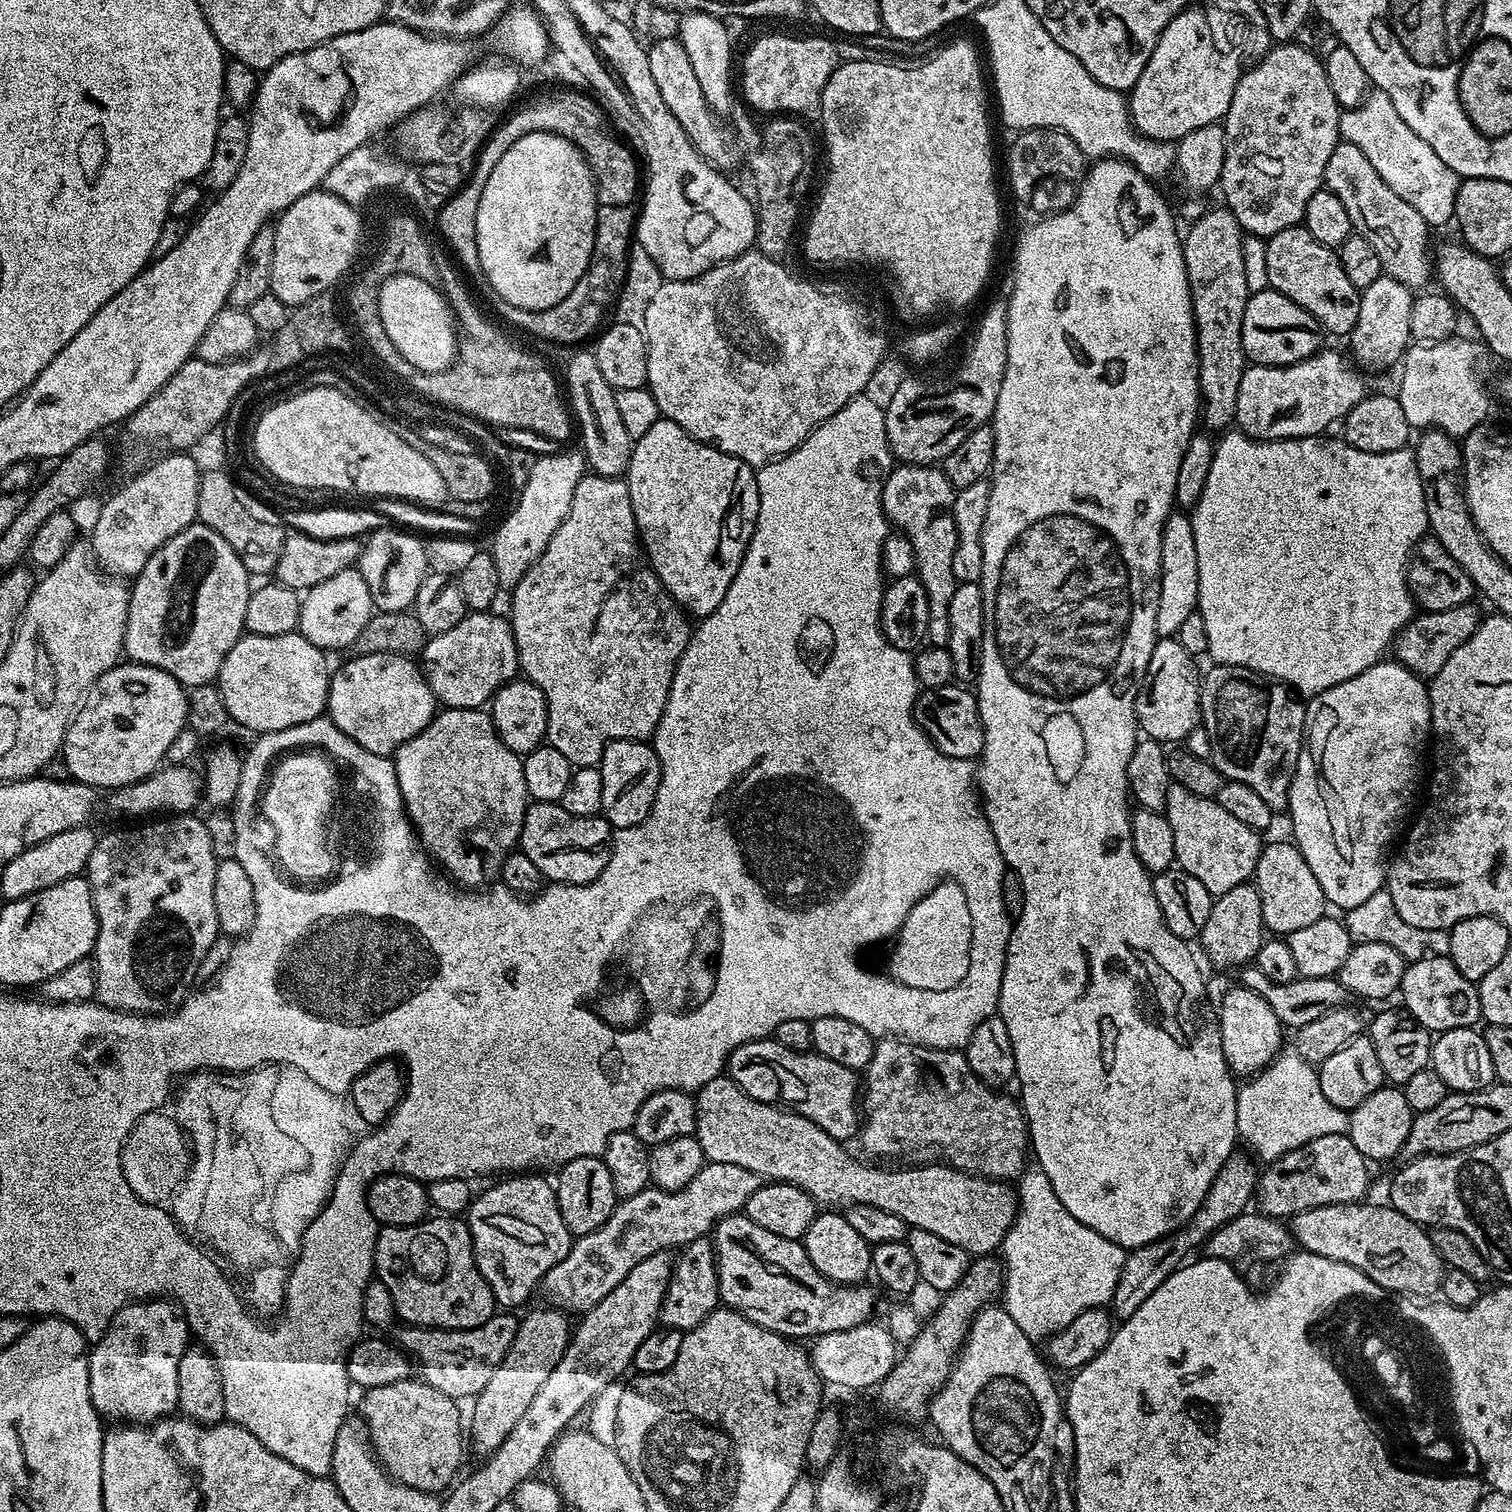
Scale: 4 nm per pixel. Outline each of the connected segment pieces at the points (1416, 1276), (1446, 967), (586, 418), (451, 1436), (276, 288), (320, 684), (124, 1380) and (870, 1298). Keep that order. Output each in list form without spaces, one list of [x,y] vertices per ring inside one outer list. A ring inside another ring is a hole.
[[[1368,1203],[1335,1204],[1302,1210],[1291,1217],[1290,1231],[1303,1251],[1322,1254],[1322,1258],[1334,1258],[1334,1262],[1346,1262],[1362,1270],[1362,1274],[1370,1277],[1377,1289],[1385,1293],[1409,1292],[1412,1296],[1435,1293],[1446,1265],[1439,1256],[1439,1250],[1432,1244],[1431,1235],[1398,1209]]]
[[[1429,955],[1411,961],[1402,974],[1398,996],[1404,999],[1406,1011],[1433,1034],[1455,1028],[1476,1028],[1482,1020],[1479,987],[1465,978],[1449,955]]]
[[[591,351],[588,352],[580,352],[576,357],[573,358],[572,361],[568,364],[568,390],[566,386],[566,396],[570,401],[571,411],[574,413],[575,423],[578,425],[578,434],[580,430],[580,440],[584,443],[584,448],[582,447],[582,455],[586,461],[587,467],[591,469],[595,475],[598,476],[619,476],[623,477],[628,470],[628,463],[630,462],[630,458],[632,457],[632,446],[633,439],[630,434],[626,434],[626,426],[622,426],[622,417],[618,414],[618,402],[616,401],[616,389],[611,388],[610,385],[606,382],[606,378],[602,378],[602,374],[598,370],[598,362],[596,361],[595,355]]]
[[[419,1378],[374,1386],[363,1396],[359,1415],[368,1427],[372,1450],[388,1475],[414,1490],[443,1493],[457,1479],[456,1471],[464,1460],[466,1424],[460,1421],[461,1405]]]
[[[308,192],[284,209],[275,221],[274,262],[270,266],[270,290],[289,306],[304,304],[316,295],[335,289],[344,271],[360,252],[364,224],[355,207],[334,194]]]
[[[299,631],[281,636],[241,636],[230,654],[226,654],[218,677],[229,721],[249,728],[252,734],[263,734],[286,730],[325,715],[330,667],[324,656]]]
[[[149,1298],[143,1302],[127,1304],[122,1310],[118,1310],[106,1334],[102,1334],[102,1338],[91,1345],[88,1353],[88,1377],[90,1378],[88,1393],[96,1411],[105,1421],[116,1422],[116,1414],[126,1414],[126,1412],[132,1414],[134,1392],[140,1394],[140,1392],[146,1392],[148,1388],[152,1388],[154,1406],[170,1409],[170,1404],[175,1404],[174,1384],[178,1384],[178,1364],[182,1362],[182,1354],[189,1347],[188,1321],[184,1319],[183,1312],[175,1303],[164,1298]],[[148,1378],[170,1378],[170,1382],[164,1386],[146,1386],[150,1384]]]
[[[737,1214],[727,1216],[725,1220],[717,1220],[714,1229],[714,1247],[716,1249],[716,1277],[718,1278],[718,1290],[720,1291],[721,1301],[723,1301],[727,1307],[734,1308],[746,1318],[750,1318],[750,1322],[754,1322],[766,1330],[777,1332],[789,1338],[804,1338],[800,1336],[815,1338],[822,1334],[830,1334],[834,1330],[850,1330],[850,1326],[866,1324],[873,1319],[872,1311],[876,1308],[876,1292],[872,1288],[867,1288],[869,1286],[867,1283],[833,1284],[832,1281],[827,1280],[827,1278],[817,1270],[814,1262],[810,1262],[810,1258],[806,1254],[806,1250],[801,1241],[778,1238],[778,1234],[770,1234],[770,1230],[762,1230],[762,1226],[758,1226],[758,1222],[750,1222],[748,1216]]]

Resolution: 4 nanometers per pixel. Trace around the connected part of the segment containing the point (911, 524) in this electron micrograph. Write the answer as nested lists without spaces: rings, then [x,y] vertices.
[[[897,463],[884,479],[882,506],[884,517],[895,531],[910,538],[916,559],[915,575],[920,577],[930,602],[927,639],[933,645],[947,645],[950,638],[950,598],[954,598],[954,498],[957,489],[946,478],[943,467],[926,464]]]

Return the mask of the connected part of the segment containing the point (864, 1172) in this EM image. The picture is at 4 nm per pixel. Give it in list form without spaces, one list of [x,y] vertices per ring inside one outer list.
[[[721,1074],[706,1086],[702,1086],[694,1096],[696,1102],[696,1141],[702,1146],[705,1161],[730,1162],[730,1166],[742,1166],[745,1170],[754,1170],[762,1178],[772,1182],[793,1184],[806,1194],[816,1199],[820,1206],[851,1206],[853,1204],[869,1204],[878,1206],[878,1210],[886,1210],[890,1214],[898,1214],[909,1229],[921,1228],[930,1230],[930,1234],[938,1234],[938,1238],[946,1238],[946,1242],[954,1242],[954,1246],[962,1246],[969,1257],[979,1258],[995,1253],[1004,1242],[1007,1232],[1016,1218],[1018,1197],[1007,1183],[989,1180],[979,1174],[962,1172],[959,1168],[947,1163],[924,1164],[921,1168],[904,1168],[895,1172],[892,1168],[871,1168],[860,1160],[855,1160],[847,1152],[845,1145],[826,1134],[822,1126],[815,1124],[810,1118],[789,1110],[779,1103],[767,1104],[750,1098],[727,1074]]]

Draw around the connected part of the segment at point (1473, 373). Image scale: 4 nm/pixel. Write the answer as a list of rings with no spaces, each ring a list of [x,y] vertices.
[[[1455,336],[1440,343],[1411,343],[1402,357],[1400,384],[1396,389],[1399,405],[1405,411],[1409,425],[1418,430],[1437,430],[1453,438],[1463,438],[1487,420],[1490,400],[1482,382],[1483,347],[1479,341],[1468,341]]]

